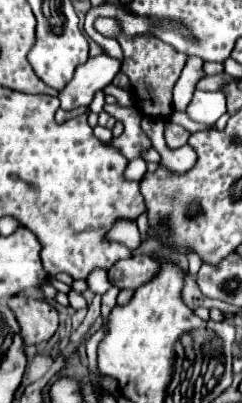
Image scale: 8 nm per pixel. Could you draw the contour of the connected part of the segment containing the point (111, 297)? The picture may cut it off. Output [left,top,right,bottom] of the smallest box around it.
[102,286,118,318]

